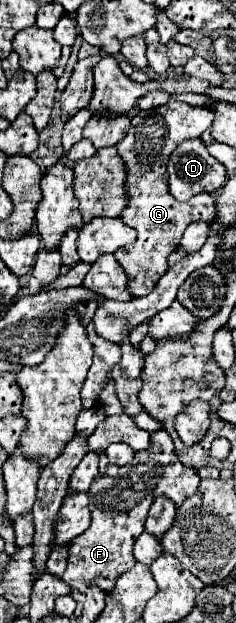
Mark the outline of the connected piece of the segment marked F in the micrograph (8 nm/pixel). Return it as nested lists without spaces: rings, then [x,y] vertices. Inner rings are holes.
[[[164,429],[150,433],[150,447],[138,451],[132,463],[122,465],[118,477],[98,475],[92,481],[88,489],[92,525],[82,535],[70,541],[68,567],[62,575],[62,581],[80,593],[86,591],[86,585],[90,583],[96,583],[102,591],[110,593],[118,575],[122,575],[136,563],[132,555],[132,545],[138,535],[144,533],[144,521],[150,503],[158,495],[166,495],[170,501],[174,501],[176,507],[180,507],[186,497],[194,495],[198,485],[198,473],[178,461],[170,435]]]

